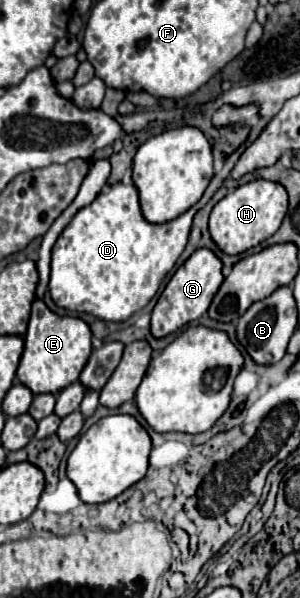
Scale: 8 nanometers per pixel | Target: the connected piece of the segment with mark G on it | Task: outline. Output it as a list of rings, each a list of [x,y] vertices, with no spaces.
[[[197,249],[171,277],[171,281],[167,283],[167,287],[163,289],[157,305],[153,307],[151,313],[151,335],[155,339],[167,337],[169,333],[179,331],[183,325],[199,319],[211,305],[217,289],[223,283],[223,275],[221,275],[221,261],[215,257],[213,251],[209,249]]]

